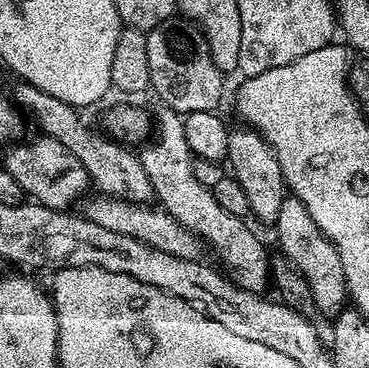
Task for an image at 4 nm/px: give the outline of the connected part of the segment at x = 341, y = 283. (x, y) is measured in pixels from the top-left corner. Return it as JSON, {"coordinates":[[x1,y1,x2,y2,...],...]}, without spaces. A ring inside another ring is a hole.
{"coordinates":[[293,196,284,198,281,204,281,212,277,214,277,220,273,223,273,230,279,233,279,246,282,255,299,270,301,276,308,281,312,290,313,300,321,312,334,316,344,309,348,301,347,281,345,280,345,268,341,268,341,256,333,243,326,238,317,228,317,220,309,216,309,208,301,204]]}

